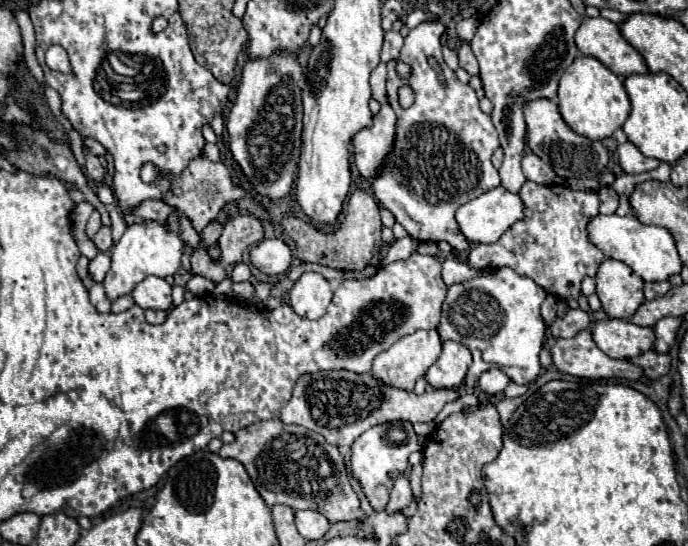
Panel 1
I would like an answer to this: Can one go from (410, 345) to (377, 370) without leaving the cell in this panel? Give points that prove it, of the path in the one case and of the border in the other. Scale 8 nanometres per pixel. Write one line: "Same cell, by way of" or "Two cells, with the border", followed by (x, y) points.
Same cell, by way of (391, 356)

